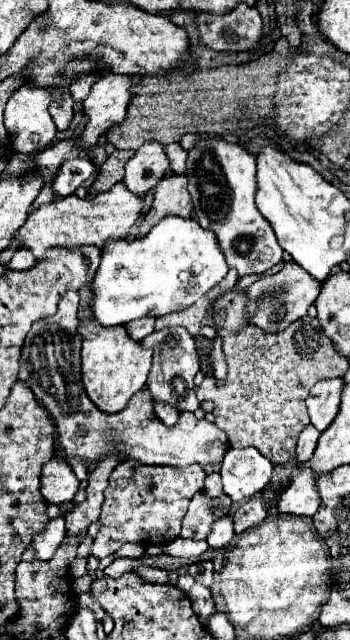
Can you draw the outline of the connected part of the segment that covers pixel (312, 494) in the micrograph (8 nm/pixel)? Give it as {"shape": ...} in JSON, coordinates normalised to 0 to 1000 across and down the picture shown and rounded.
{"shape":[[[857,734],[794,781],[794,800],[840,806],[897,806],[909,791],[914,778],[891,734]]]}

